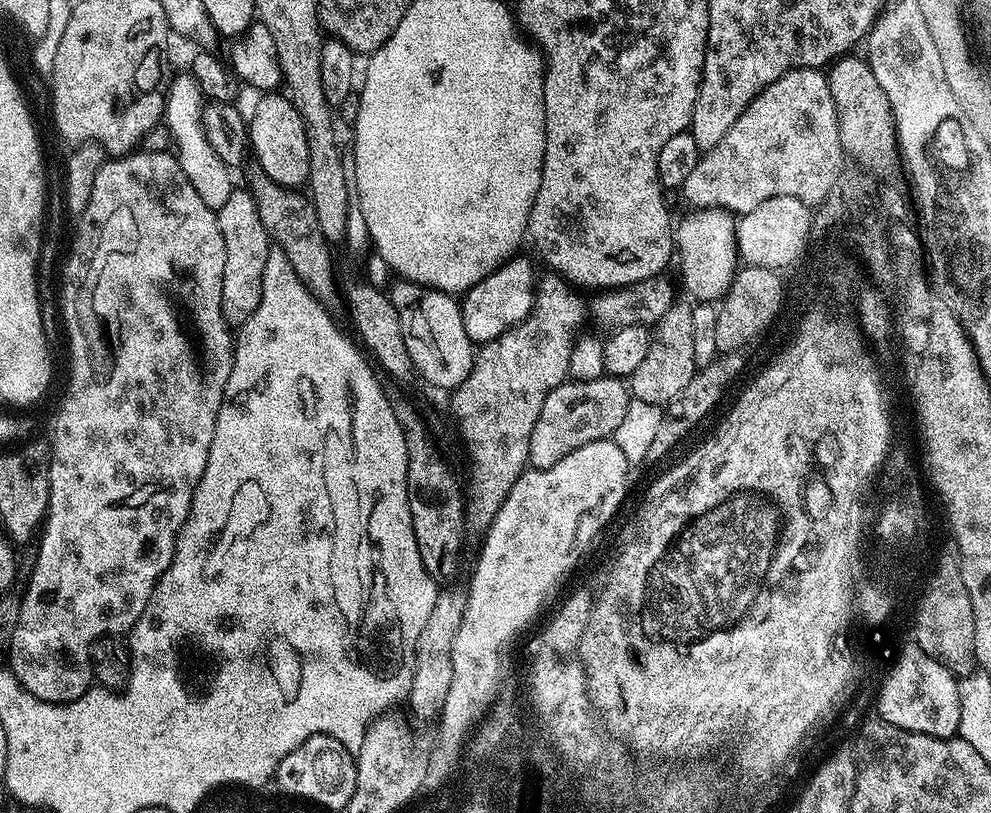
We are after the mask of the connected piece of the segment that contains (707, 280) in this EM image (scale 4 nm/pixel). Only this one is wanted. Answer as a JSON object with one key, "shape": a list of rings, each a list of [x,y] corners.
{"shape":[[[697,209],[674,232],[674,244],[685,288],[700,302],[719,301],[738,270],[739,252],[733,217],[721,209]]]}

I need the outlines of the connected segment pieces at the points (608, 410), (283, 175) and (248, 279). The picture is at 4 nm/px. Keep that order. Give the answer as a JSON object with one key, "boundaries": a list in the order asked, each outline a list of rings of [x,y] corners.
{"boundaries":[[[[602,375],[597,380],[574,380],[567,379],[559,384],[550,394],[546,394],[546,402],[542,402],[542,410],[538,414],[538,422],[534,422],[534,434],[530,434],[530,450],[528,451],[528,464],[533,469],[549,468],[566,454],[586,446],[590,442],[607,440],[615,437],[618,426],[622,426],[622,420],[626,418],[630,388],[623,379],[610,375]]],[[[264,94],[259,97],[260,101],[256,104],[252,116],[250,112],[250,123],[248,126],[248,143],[250,145],[251,155],[256,156],[260,163],[259,171],[263,175],[269,176],[276,184],[289,190],[300,190],[308,183],[310,174],[310,148],[307,146],[306,125],[303,124],[301,109],[287,95],[276,96],[280,94]]],[[[233,187],[225,205],[219,208],[220,229],[226,242],[226,270],[222,270],[222,310],[229,322],[248,320],[262,302],[262,278],[266,260],[274,241],[262,222],[262,214],[256,205],[256,197],[247,187]]]]}

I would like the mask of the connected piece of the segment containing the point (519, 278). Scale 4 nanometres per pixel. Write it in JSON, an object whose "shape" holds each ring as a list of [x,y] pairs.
{"shape":[[[523,254],[513,256],[498,270],[482,278],[482,282],[463,293],[460,313],[466,326],[466,334],[477,345],[497,340],[499,336],[522,324],[531,315],[537,289],[538,275],[536,276],[535,266]]]}

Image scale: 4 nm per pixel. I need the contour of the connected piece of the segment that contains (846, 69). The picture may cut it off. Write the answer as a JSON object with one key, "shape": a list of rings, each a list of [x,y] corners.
{"shape":[[[845,54],[827,69],[826,75],[838,114],[840,141],[845,153],[851,159],[853,156],[860,160],[860,164],[864,166],[872,160],[880,160],[880,156],[892,156],[892,151],[898,148],[895,119],[886,93],[878,86],[867,59],[860,57],[859,60],[856,54]]]}

